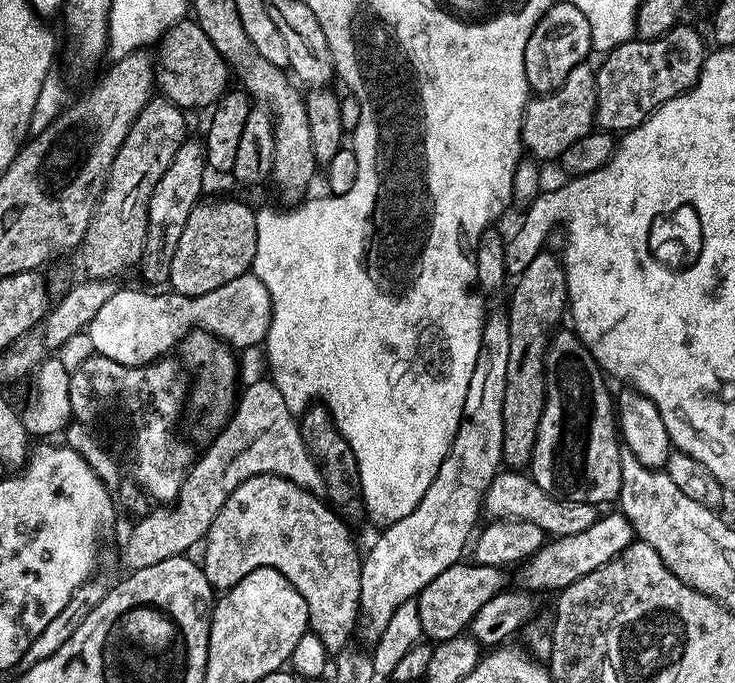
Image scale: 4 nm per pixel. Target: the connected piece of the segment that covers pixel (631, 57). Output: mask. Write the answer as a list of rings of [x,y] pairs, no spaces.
[[[681,22],[665,36],[653,40],[625,40],[603,57],[595,69],[596,124],[613,134],[637,128],[658,106],[688,91],[704,65],[704,40]]]

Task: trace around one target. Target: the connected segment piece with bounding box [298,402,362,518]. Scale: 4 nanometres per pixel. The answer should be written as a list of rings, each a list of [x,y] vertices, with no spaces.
[[[316,402],[308,407],[299,417],[300,433],[306,442],[308,452],[314,462],[320,467],[322,482],[324,483],[323,495],[327,503],[341,517],[356,516],[362,512],[362,497],[360,494],[360,475],[358,474],[358,458],[354,450],[350,450],[350,442],[338,430],[334,418],[323,403]]]

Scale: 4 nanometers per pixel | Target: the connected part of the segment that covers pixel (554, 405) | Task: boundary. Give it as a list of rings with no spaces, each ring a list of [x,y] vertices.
[[[557,331],[552,341],[548,343],[548,349],[544,355],[546,394],[532,451],[530,475],[534,483],[542,486],[542,490],[546,490],[546,494],[554,498],[603,506],[611,500],[613,503],[619,497],[622,486],[622,462],[620,461],[622,441],[618,435],[614,396],[613,393],[608,393],[609,381],[605,373],[601,372],[600,367],[596,365],[590,350],[586,350],[586,346],[578,339],[575,331],[564,331]]]

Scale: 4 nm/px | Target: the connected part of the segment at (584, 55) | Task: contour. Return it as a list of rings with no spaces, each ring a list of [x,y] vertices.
[[[558,2],[546,10],[533,23],[532,33],[526,42],[526,82],[533,93],[553,92],[562,82],[566,82],[566,74],[574,70],[574,66],[585,63],[592,49],[590,22],[578,6],[571,2]]]

